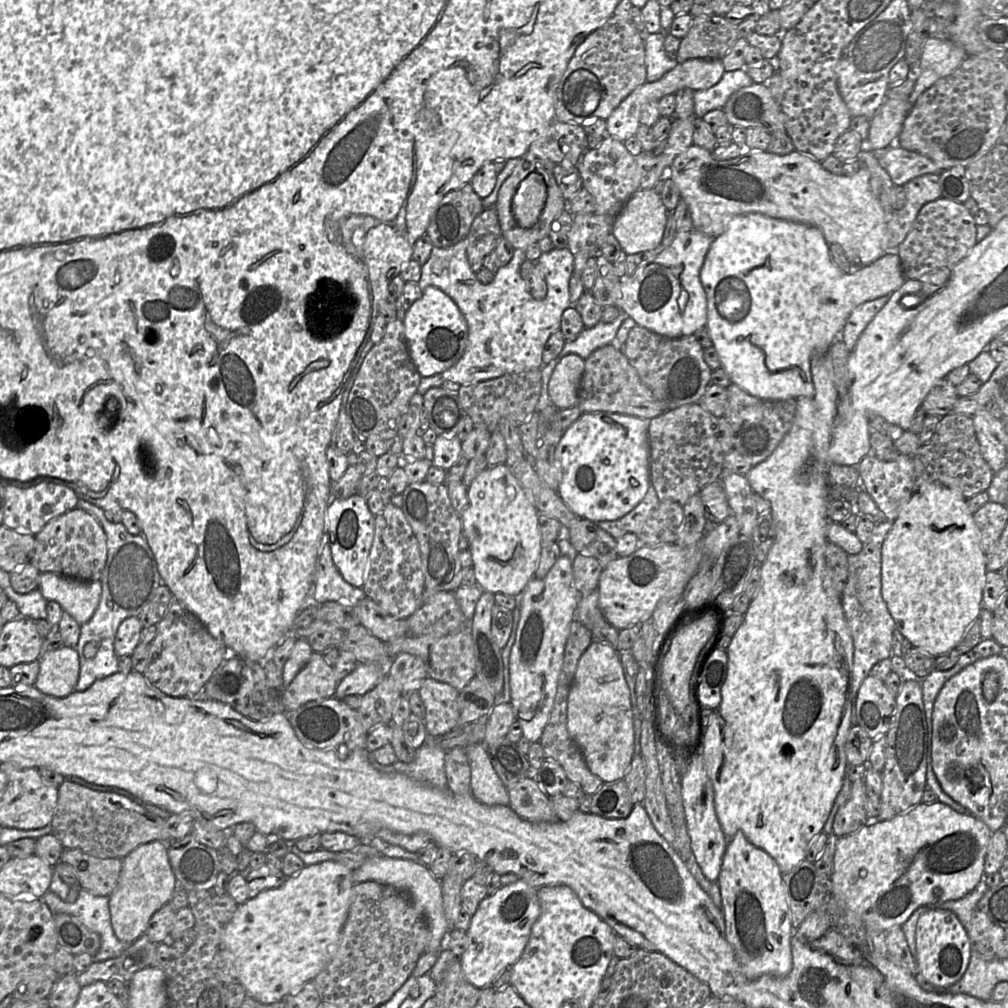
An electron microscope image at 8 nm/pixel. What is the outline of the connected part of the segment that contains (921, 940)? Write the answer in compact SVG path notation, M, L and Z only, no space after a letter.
M932 907L918 919L916 926L918 971L931 984L948 987L959 981L967 970L971 958L968 932L957 916L946 909Z

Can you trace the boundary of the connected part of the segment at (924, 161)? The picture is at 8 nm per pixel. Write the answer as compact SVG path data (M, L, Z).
M898 144L873 152L896 186L904 186L913 178L927 173L943 171L928 157L904 149Z

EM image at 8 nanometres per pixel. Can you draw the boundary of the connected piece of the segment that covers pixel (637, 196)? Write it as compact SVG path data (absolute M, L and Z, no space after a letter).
M639 189L612 220L611 233L618 240L623 253L627 255L651 251L662 242L667 217L668 210L663 204L660 194L656 193L654 189Z

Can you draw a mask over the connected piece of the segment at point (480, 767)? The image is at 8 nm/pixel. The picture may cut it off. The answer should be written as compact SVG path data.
M483 743L466 747L471 770L471 794L480 803L509 806L508 790L495 772Z

